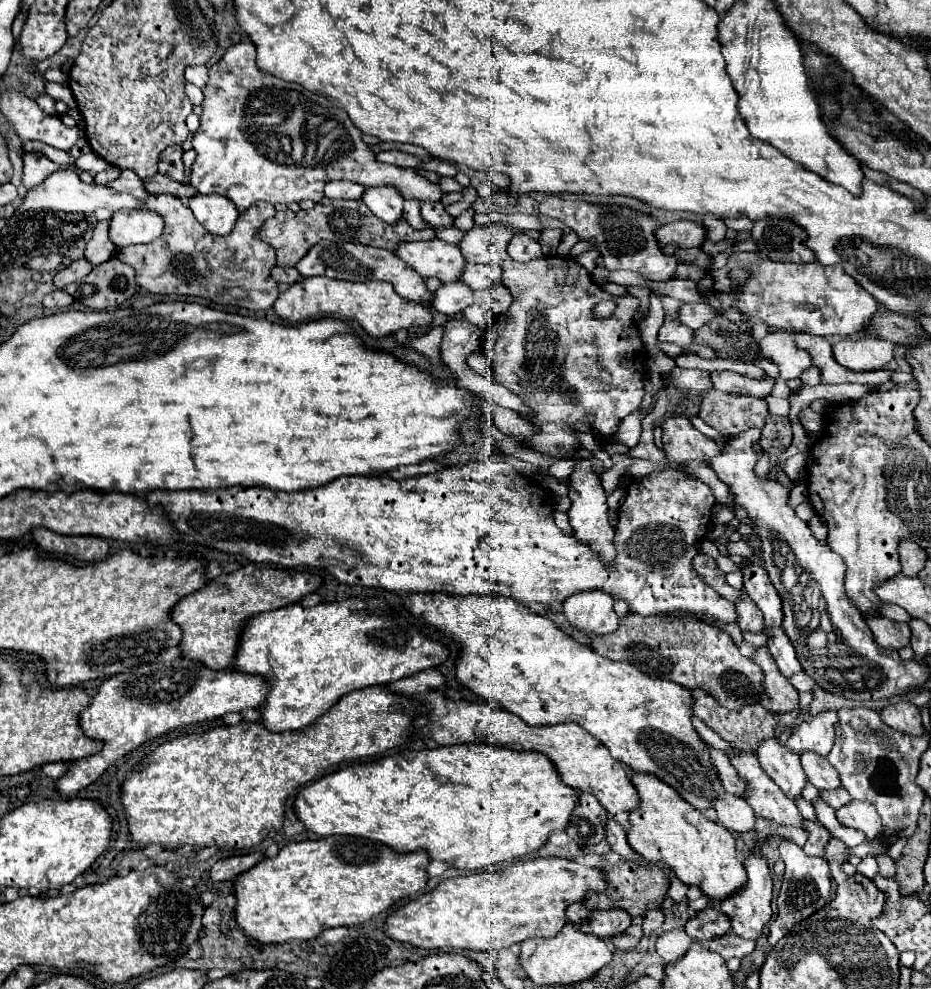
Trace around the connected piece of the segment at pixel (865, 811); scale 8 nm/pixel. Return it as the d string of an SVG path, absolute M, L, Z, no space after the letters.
M865 801L847 803L845 807L841 807L841 811L837 811L837 819L845 827L853 827L853 829L863 831L867 835L867 839L877 839L883 831L881 817L877 815L875 807Z

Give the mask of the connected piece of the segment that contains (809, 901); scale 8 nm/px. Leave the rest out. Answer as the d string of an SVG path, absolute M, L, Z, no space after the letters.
M783 839L779 845L781 859L785 861L785 875L781 883L781 891L777 895L777 917L769 925L769 945L773 947L783 935L789 933L789 929L799 923L801 919L807 919L813 911L819 911L823 903L829 903L833 899L833 879L829 865L823 857L809 857L803 853L801 847L797 847L793 841Z

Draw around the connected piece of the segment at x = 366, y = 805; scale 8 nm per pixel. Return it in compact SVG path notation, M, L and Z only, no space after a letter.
M471 743L471 745L449 745L449 747L437 747L437 749L425 749L425 751L403 751L403 753L381 757L375 761L353 763L349 767L343 767L339 771L333 771L333 773L321 777L315 783L311 783L309 787L301 789L297 795L297 801L295 801L295 811L297 811L299 819L305 823L305 827L321 837L353 835L353 837L363 837L363 839L371 839L371 841L381 841L403 853L425 849L431 855L431 859L447 861L449 865L453 865L457 869L479 871L479 869L485 869L495 863L503 863L503 861L511 861L511 859L535 853L541 845L547 843L547 839L553 831L565 831L569 825L569 817L579 807L577 797L579 797L579 793L561 781L561 775L555 771L555 765L547 755L537 753L537 751L513 751L513 749L499 747L499 745Z

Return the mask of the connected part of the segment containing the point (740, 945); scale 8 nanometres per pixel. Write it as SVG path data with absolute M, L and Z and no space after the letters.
M733 933L725 935L725 939L715 939L713 943L707 943L707 949L721 955L725 961L727 959L743 959L755 951L755 941L745 941Z

